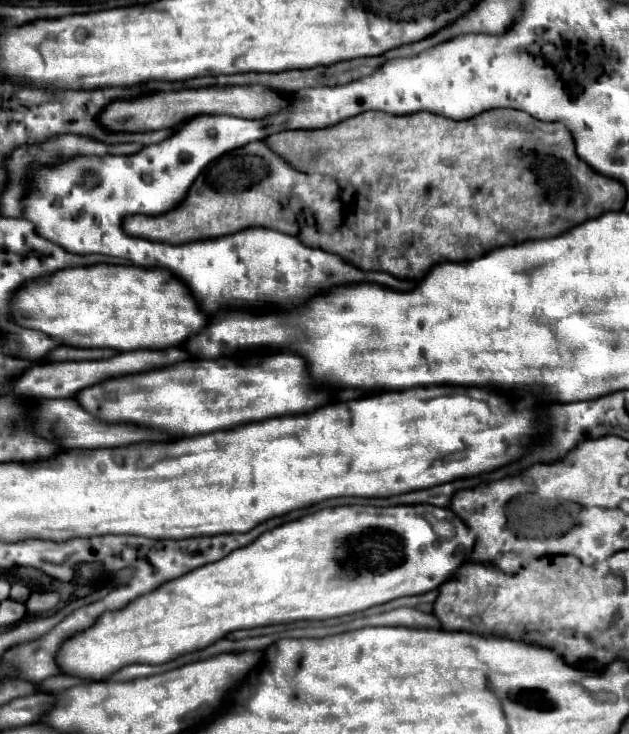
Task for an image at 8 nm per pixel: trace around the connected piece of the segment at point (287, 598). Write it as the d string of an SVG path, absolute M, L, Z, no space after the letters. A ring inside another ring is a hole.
M342 505L342 507L332 507L332 509L320 509L316 513L308 513L296 521L288 521L280 527L274 527L272 531L262 533L256 541L250 545L236 549L234 553L226 555L222 561L214 561L214 565L202 565L202 569L192 569L190 573L184 573L172 581L164 581L154 589L154 593L146 597L136 597L126 605L126 609L118 611L106 611L90 629L84 629L82 633L76 633L74 637L68 637L62 643L62 649L58 649L58 667L62 669L64 675L78 677L78 679L88 679L88 681L102 681L108 679L110 673L116 673L118 669L132 665L132 663L166 663L172 661L184 653L192 653L198 649L204 649L206 645L212 645L214 641L226 637L228 633L236 629L252 629L252 627L262 627L262 625L276 625L276 623L292 623L292 621L302 621L302 619L330 619L330 617L340 617L356 611L364 611L372 605L386 603L396 597L404 595L416 595L416 593L426 593L430 589L436 589L440 583L444 583L464 561L466 553L474 545L474 535L468 531L468 527L450 511L444 507L434 507L434 505L394 505L394 507L370 507L370 505Z

